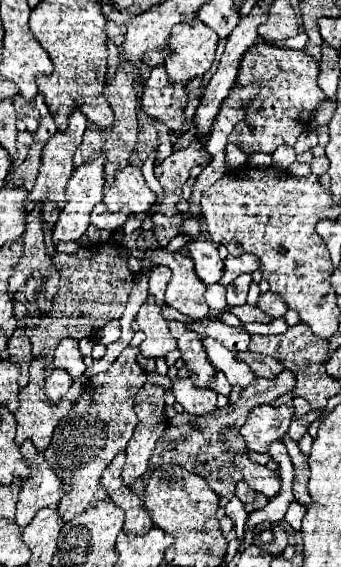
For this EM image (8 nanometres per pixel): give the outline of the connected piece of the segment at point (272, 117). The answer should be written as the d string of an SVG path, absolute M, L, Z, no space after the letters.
M253 44L241 60L239 74L235 78L237 86L247 86L257 82L257 98L245 106L245 118L237 122L229 142L241 148L245 154L253 152L275 152L277 146L293 146L301 132L309 128L313 112L323 104L325 94L317 84L319 64L303 50L289 50L271 44Z

